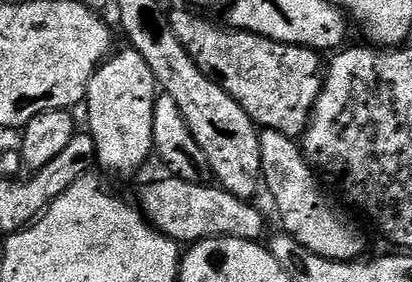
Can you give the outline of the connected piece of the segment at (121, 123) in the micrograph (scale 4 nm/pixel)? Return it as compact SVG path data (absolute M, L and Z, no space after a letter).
M132 48L110 53L91 75L83 110L89 113L87 132L95 144L96 165L113 174L129 174L137 170L153 149L153 105L159 97L159 87L147 60Z

